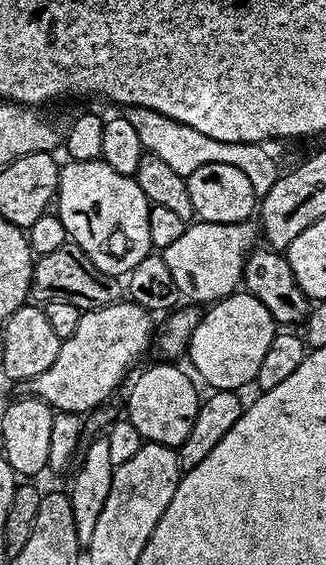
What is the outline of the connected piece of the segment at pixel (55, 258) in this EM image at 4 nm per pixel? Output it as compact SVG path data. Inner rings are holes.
M68 243L57 247L57 251L49 251L49 255L34 258L30 296L39 303L73 303L73 307L80 311L100 309L120 300L121 281L95 266L93 259L89 259L81 247Z

